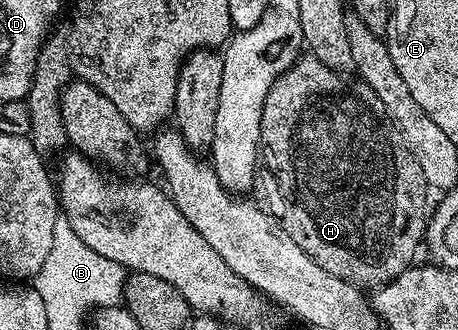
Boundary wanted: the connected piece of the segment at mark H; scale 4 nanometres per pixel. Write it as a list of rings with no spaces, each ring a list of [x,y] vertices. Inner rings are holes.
[[[303,54],[293,66],[289,66],[289,70],[285,70],[285,74],[281,74],[281,78],[277,78],[277,82],[273,82],[261,110],[259,167],[255,170],[253,196],[259,207],[278,222],[281,230],[285,230],[285,234],[289,234],[289,238],[293,238],[293,242],[297,242],[297,246],[301,246],[301,250],[305,250],[305,254],[309,254],[309,258],[321,266],[321,270],[329,270],[333,278],[341,278],[360,290],[382,288],[396,280],[406,268],[416,263],[415,251],[424,243],[429,219],[427,192],[429,185],[421,174],[421,166],[417,166],[417,158],[407,149],[394,122],[388,118],[385,106],[381,106],[381,98],[377,98],[377,94],[373,94],[373,90],[369,90],[369,86],[362,80],[325,66],[325,62],[316,56]]]

